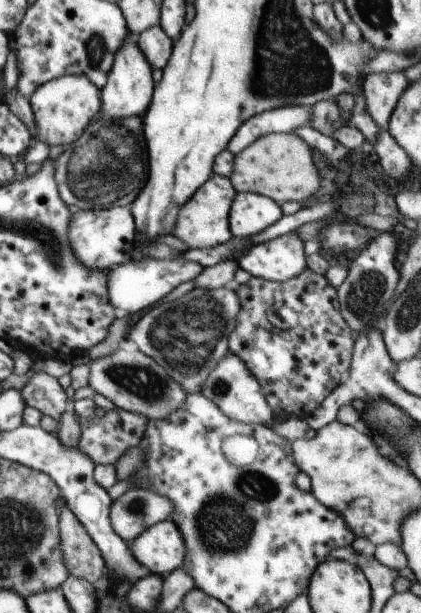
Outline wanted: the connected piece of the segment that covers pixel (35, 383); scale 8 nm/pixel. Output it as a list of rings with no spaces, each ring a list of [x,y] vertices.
[[[37,373],[21,389],[21,395],[28,407],[34,407],[43,415],[60,420],[67,409],[68,396],[57,378],[46,373]]]

